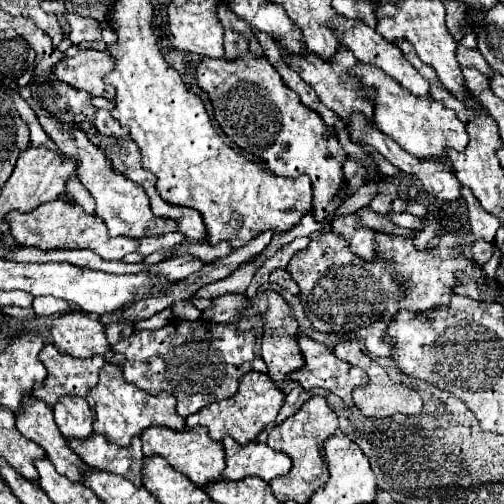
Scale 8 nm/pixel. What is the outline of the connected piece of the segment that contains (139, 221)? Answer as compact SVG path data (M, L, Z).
M2 80L6 86L18 90L19 94L26 100L28 105L35 110L40 124L48 136L60 146L62 152L66 152L68 156L72 156L74 160L78 160L78 178L80 182L92 192L94 200L96 200L96 216L100 216L106 222L106 228L110 232L110 236L128 236L128 238L144 238L144 236L162 236L168 232L176 232L178 224L172 218L156 218L150 210L150 202L148 196L144 192L144 188L132 180L128 180L122 172L114 170L110 160L104 156L104 152L92 144L92 140L82 132L82 130L70 130L64 132L52 118L48 120L46 112L42 110L42 106L38 102L32 100L30 88L28 86L18 88L16 82L12 80Z

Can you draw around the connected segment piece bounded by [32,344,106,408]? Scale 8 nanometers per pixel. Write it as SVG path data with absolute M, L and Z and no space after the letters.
M52 344L44 346L40 360L48 370L42 386L32 392L32 398L46 402L54 408L64 396L86 398L92 384L98 382L98 372L106 364L104 356L92 358L72 358L70 354L58 352Z

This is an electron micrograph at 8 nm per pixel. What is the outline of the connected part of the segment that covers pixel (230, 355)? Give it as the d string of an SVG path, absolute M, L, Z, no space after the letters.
M182 320L170 322L154 332L136 332L114 344L112 350L126 356L126 364L122 366L126 382L154 396L160 392L176 392L176 410L186 418L204 408L204 404L208 406L228 398L238 390L240 378L252 370L254 342L256 336L252 332L238 334L230 324Z

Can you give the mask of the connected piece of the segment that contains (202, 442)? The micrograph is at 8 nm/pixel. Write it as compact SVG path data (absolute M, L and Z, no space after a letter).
M154 426L142 432L142 444L144 444L144 456L162 456L172 468L188 476L196 486L204 488L210 482L218 482L220 474L224 470L224 448L222 442L214 442L208 436L208 430L204 426L186 428L182 432L168 430L162 426Z

